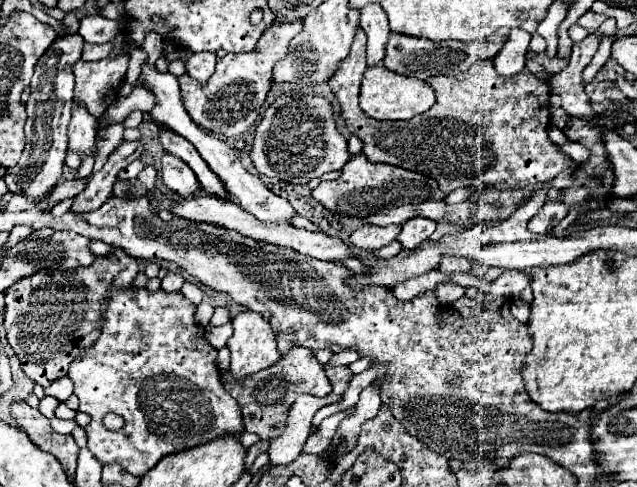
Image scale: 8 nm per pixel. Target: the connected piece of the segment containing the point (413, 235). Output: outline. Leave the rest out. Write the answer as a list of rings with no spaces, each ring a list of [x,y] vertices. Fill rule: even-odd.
[[[425,217],[409,219],[401,225],[401,233],[397,235],[397,241],[403,249],[417,249],[423,241],[427,241],[435,231],[435,223]]]

